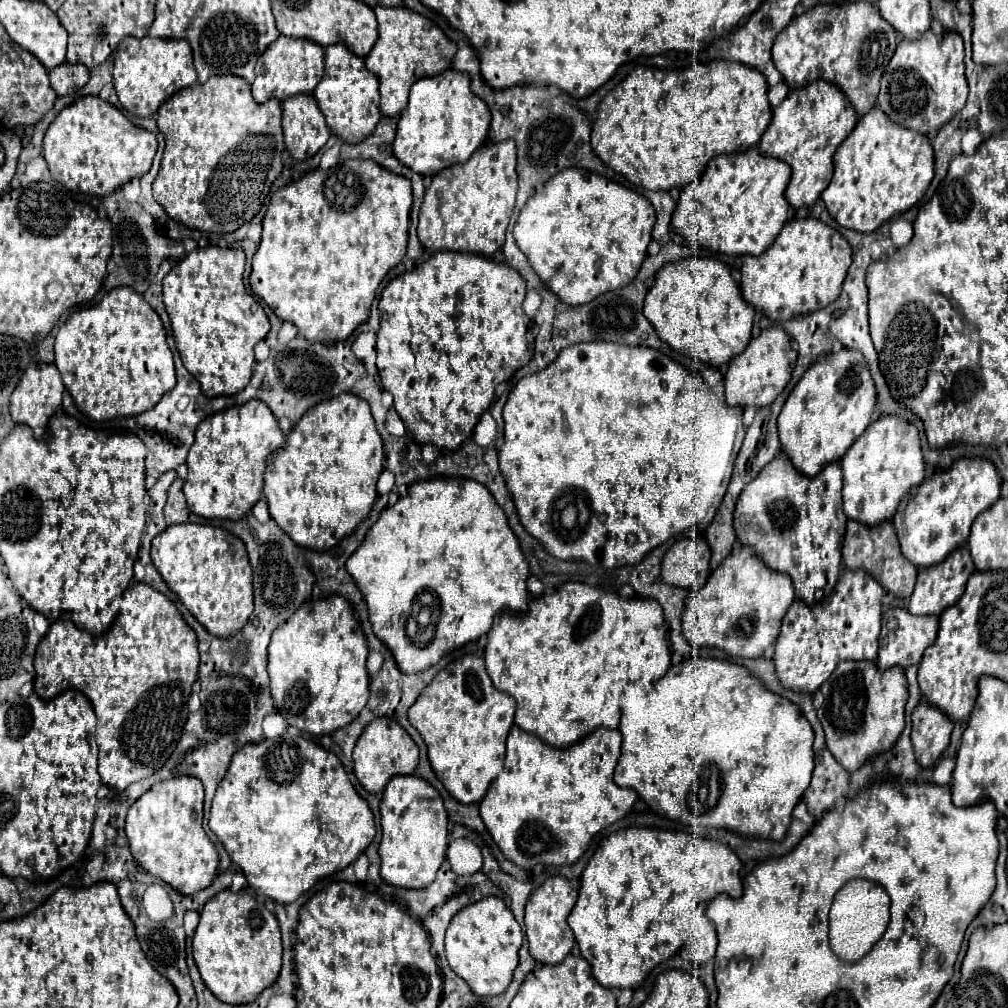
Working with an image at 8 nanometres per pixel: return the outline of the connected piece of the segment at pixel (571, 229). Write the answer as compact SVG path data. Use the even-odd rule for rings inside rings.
M568 168L528 198L516 220L514 238L542 282L562 302L580 306L632 282L646 258L654 222L656 212L644 196L596 172Z

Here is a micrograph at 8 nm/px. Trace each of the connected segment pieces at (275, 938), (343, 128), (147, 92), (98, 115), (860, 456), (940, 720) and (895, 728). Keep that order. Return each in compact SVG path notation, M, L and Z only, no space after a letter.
M222 890L202 908L192 938L192 952L204 984L228 1004L252 1002L260 990L276 982L282 966L280 926L272 912L246 890Z
M338 42L338 44L326 46L324 78L314 88L314 96L318 100L322 114L326 116L326 122L332 134L340 136L350 144L356 144L364 136L372 134L372 130L376 128L376 122L382 116L378 110L378 102L380 102L378 84L380 84L378 76L366 68L364 58L350 52L346 44Z
M126 36L124 42L120 42L120 46L114 52L114 72L112 74L114 74L114 88L116 88L120 104L136 116L154 116L166 98L170 98L174 92L196 82L192 48L188 46L188 42L184 42L184 40L154 40L148 36L146 38Z
M82 96L66 106L44 136L44 158L54 180L92 196L108 196L132 178L144 176L156 154L156 136L134 126L120 110L98 96Z
M886 414L886 416L880 416L876 422L872 422L868 426L868 430L852 444L852 448L840 460L840 466L844 472L842 498L844 498L846 516L856 518L856 522L868 522L868 526L874 526L876 522L884 522L884 520L892 518L902 496L912 486L916 486L924 480L924 466L926 464L924 464L924 456L920 450L920 438L918 438L916 426L898 418L898 416Z
M920 702L912 710L912 746L922 768L936 764L950 744L952 728L952 720L936 706L928 706L928 702Z
M844 660L820 690L824 704L818 708L818 718L826 732L826 746L848 772L856 770L872 754L888 750L904 730L908 682L900 666L880 670L874 662Z

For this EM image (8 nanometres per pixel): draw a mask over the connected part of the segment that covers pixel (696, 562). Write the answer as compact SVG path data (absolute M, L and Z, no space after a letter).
M684 538L670 546L662 562L662 582L682 588L700 588L708 578L710 546L706 538Z

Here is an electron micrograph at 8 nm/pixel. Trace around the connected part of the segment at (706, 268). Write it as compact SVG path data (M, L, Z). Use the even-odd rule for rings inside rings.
M698 256L664 264L658 270L656 282L644 300L644 316L674 350L704 364L720 366L748 346L754 308L740 294L729 266L716 258Z

